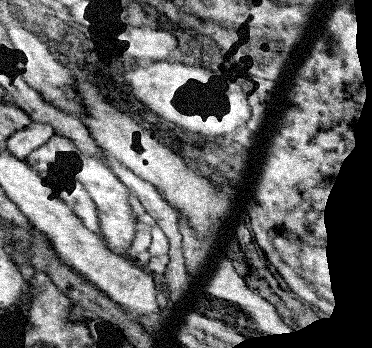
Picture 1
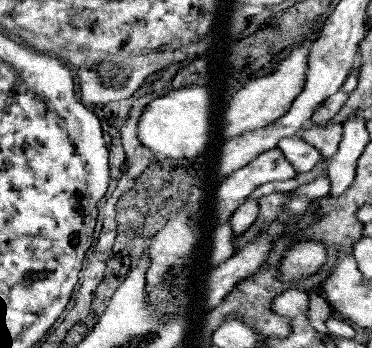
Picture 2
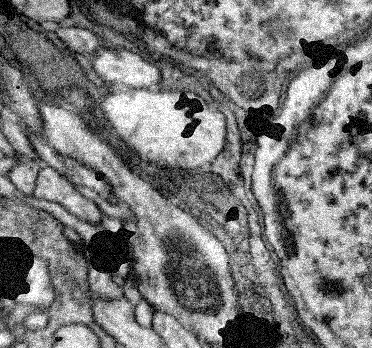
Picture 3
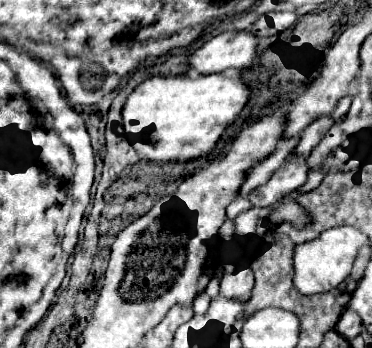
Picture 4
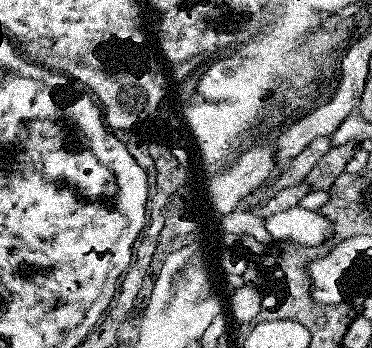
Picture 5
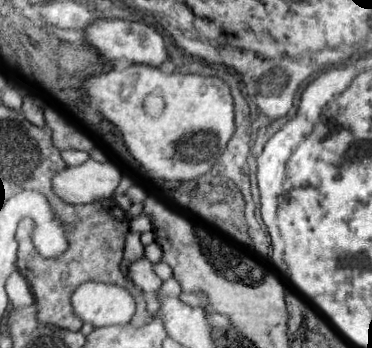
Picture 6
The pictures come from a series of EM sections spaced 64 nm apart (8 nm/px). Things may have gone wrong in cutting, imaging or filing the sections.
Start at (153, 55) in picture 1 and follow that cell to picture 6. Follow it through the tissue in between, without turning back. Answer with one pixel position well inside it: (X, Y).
(124, 41)

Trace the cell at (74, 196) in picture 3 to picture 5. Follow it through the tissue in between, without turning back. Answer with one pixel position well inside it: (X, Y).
(290, 198)

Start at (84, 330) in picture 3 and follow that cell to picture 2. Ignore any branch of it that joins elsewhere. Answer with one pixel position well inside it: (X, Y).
(233, 337)

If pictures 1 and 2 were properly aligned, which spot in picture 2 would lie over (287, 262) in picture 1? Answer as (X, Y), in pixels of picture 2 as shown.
(47, 302)

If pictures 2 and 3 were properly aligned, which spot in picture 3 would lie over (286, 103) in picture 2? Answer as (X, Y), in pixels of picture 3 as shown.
(37, 121)

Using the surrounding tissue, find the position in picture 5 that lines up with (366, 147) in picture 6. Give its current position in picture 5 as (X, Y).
(28, 161)

